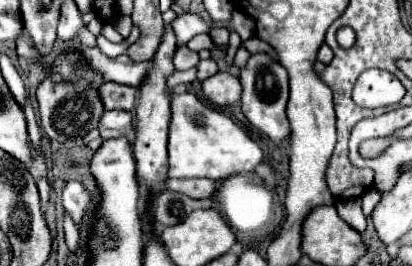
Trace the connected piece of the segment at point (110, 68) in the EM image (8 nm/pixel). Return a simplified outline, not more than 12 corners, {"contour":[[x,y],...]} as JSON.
{"contour":[[81,46],[105,80],[139,88],[149,62],[127,54],[107,58],[99,48]]}

